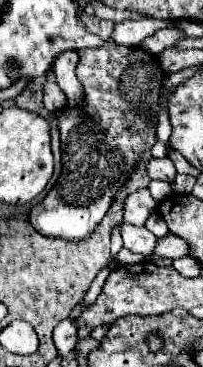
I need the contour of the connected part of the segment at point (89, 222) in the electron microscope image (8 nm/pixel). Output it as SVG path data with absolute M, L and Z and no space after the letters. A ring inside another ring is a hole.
M107 40L97 50L79 50L75 74L83 84L83 104L67 104L55 112L61 132L63 170L57 184L29 214L39 234L63 240L87 238L101 222L131 172L135 172L139 158L157 142L151 116L145 114L145 104L121 98L121 76L131 64L159 66L159 62L139 46L127 48L113 40Z

